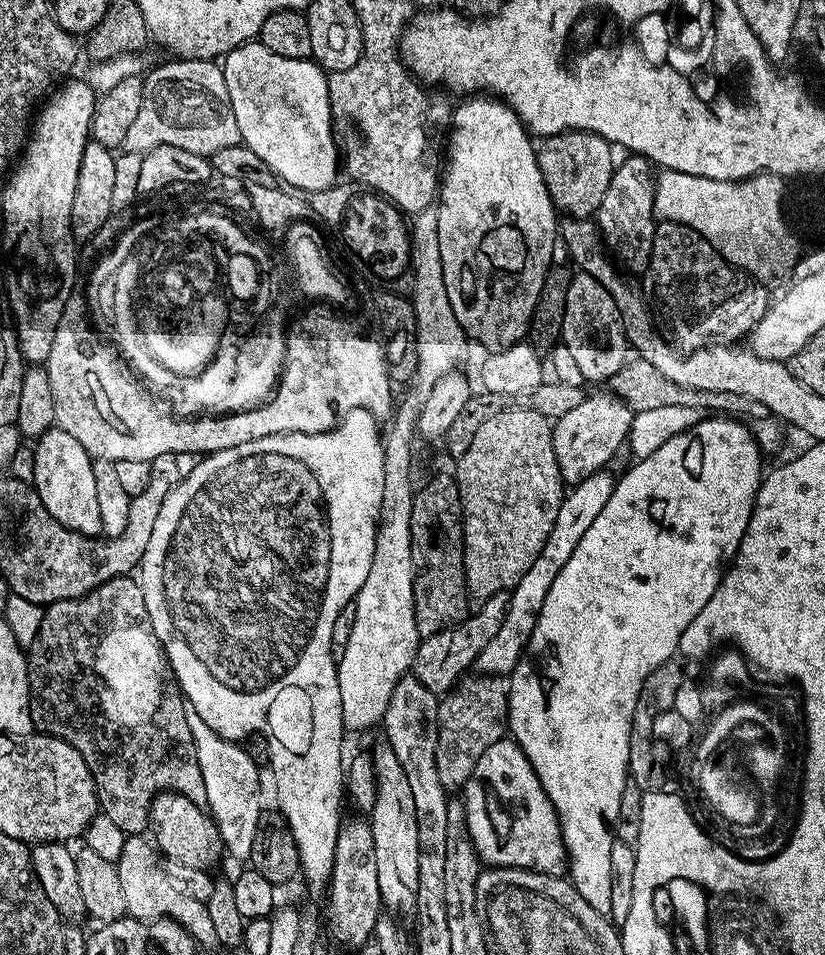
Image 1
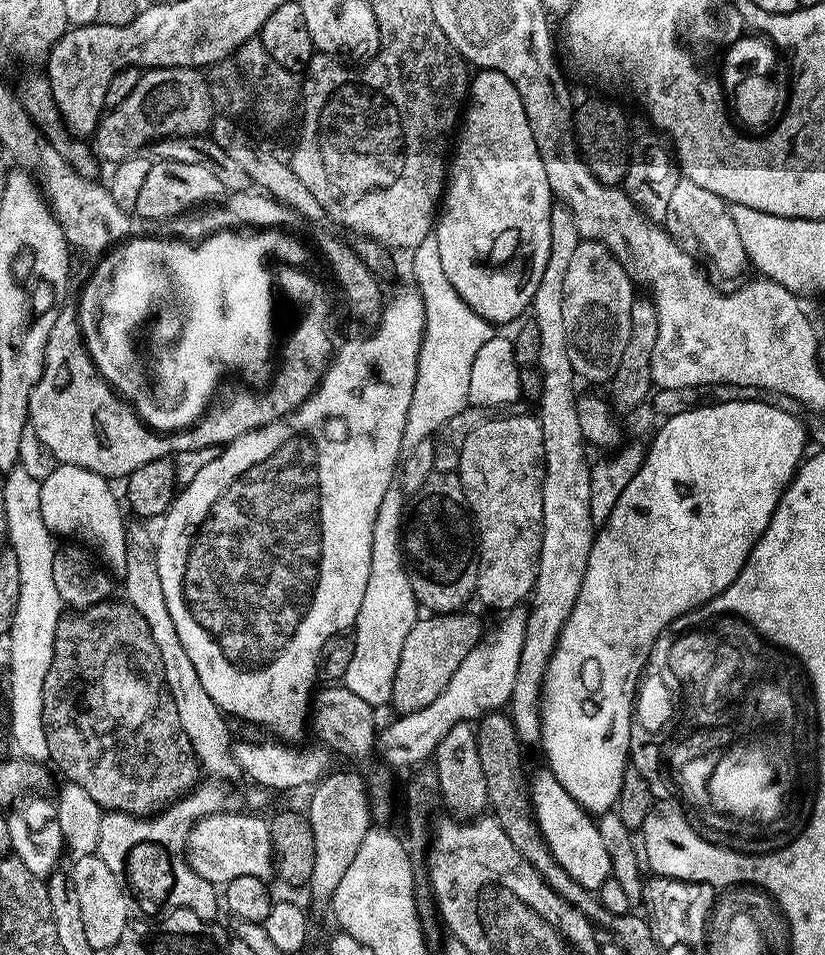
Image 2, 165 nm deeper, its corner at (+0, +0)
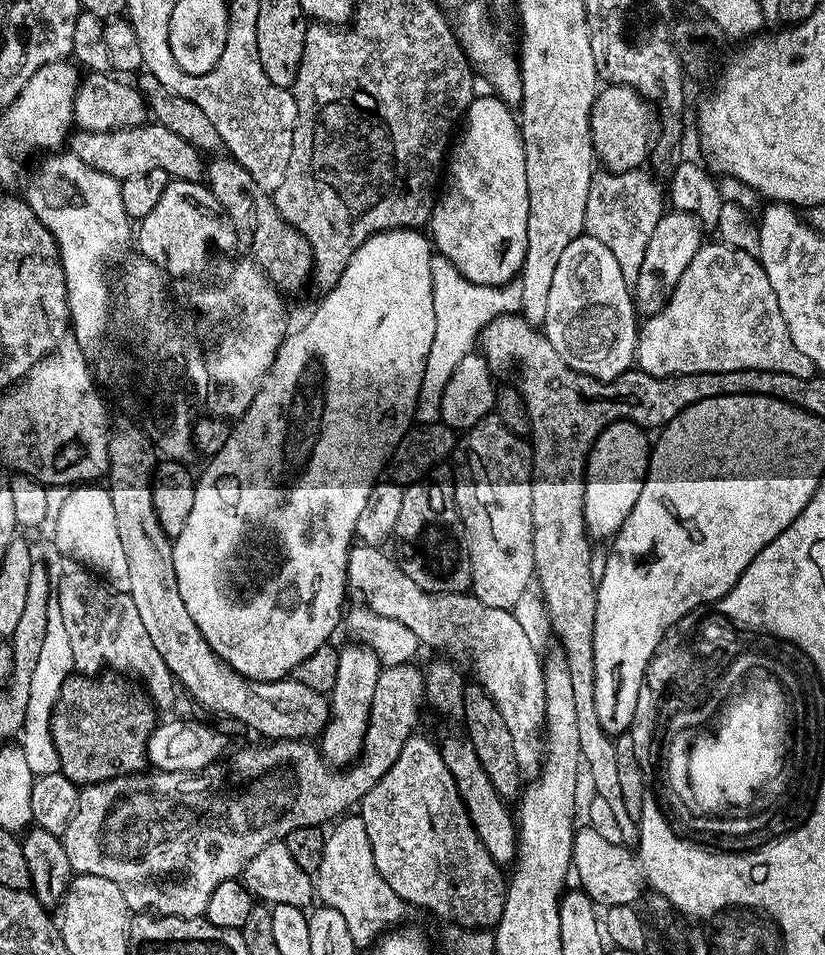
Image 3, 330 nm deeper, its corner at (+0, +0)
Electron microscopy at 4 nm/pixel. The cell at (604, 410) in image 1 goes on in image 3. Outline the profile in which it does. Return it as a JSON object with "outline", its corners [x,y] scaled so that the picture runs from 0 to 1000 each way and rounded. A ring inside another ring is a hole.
{"outline":[[[818,220],[805,222],[788,253],[783,254],[783,266],[779,267],[778,281],[768,298],[768,317],[777,332],[790,333],[806,326],[827,287],[832,287],[832,279],[841,274],[841,266],[846,266],[850,255],[855,254],[853,246],[855,240],[841,224]]]}

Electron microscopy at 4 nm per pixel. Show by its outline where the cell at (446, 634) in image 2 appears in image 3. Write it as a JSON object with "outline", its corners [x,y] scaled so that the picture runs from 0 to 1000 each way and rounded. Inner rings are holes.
{"outline":[[[493,693],[490,695],[473,695],[469,696],[462,703],[461,709],[458,710],[458,718],[453,718],[453,733],[448,739],[448,748],[446,752],[446,759],[444,760],[444,773],[441,774],[441,786],[438,787],[435,797],[421,806],[408,806],[393,798],[392,792],[388,790],[388,784],[382,778],[375,777],[373,775],[332,775],[328,777],[316,778],[316,783],[296,783],[292,787],[286,787],[276,797],[263,798],[261,800],[255,800],[245,805],[242,808],[195,808],[190,806],[179,806],[173,810],[166,810],[162,813],[144,813],[143,815],[133,815],[128,819],[119,819],[118,821],[104,821],[96,826],[93,836],[92,836],[92,847],[90,852],[85,857],[85,861],[80,866],[78,866],[75,872],[75,879],[78,885],[80,886],[80,898],[85,898],[85,907],[87,908],[88,914],[92,915],[119,915],[119,919],[133,919],[133,924],[138,924],[138,928],[143,928],[143,932],[148,932],[148,940],[153,940],[156,952],[165,957],[188,957],[190,960],[196,959],[246,959],[247,954],[250,953],[250,945],[255,945],[255,936],[259,936],[259,932],[264,928],[269,928],[269,924],[275,921],[285,921],[292,916],[296,912],[297,906],[301,905],[301,901],[313,894],[313,890],[318,890],[325,884],[331,884],[335,880],[343,880],[347,873],[352,873],[352,869],[358,867],[365,867],[366,865],[376,865],[382,867],[384,865],[396,864],[399,861],[406,860],[408,857],[416,855],[418,851],[423,849],[422,846],[425,844],[435,843],[436,839],[441,837],[442,831],[445,831],[453,822],[459,819],[459,817],[468,810],[468,806],[473,806],[473,802],[478,802],[478,798],[482,798],[482,790],[487,790],[487,781],[492,779],[496,771],[501,770],[505,765],[504,757],[509,754],[509,736],[513,738],[515,736],[516,730],[514,728],[514,705],[507,698],[503,699],[503,694]]]}

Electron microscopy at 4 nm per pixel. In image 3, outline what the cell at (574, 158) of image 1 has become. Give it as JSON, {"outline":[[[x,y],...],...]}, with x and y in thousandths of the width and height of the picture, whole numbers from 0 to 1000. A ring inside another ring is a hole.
{"outline":[[[737,88],[722,97],[715,119],[715,145],[724,169],[738,180],[779,177],[787,171],[793,150],[793,114],[759,88]]]}

